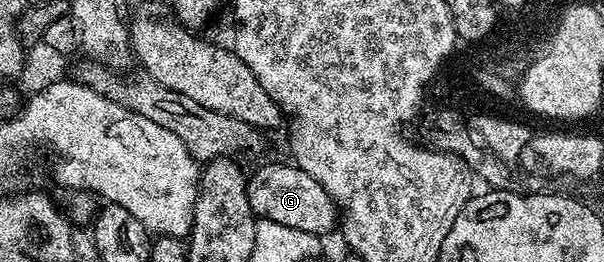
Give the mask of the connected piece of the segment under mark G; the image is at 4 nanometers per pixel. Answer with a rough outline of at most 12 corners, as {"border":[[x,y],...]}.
{"border":[[296,165],[251,172],[254,215],[316,236],[339,209]]}

